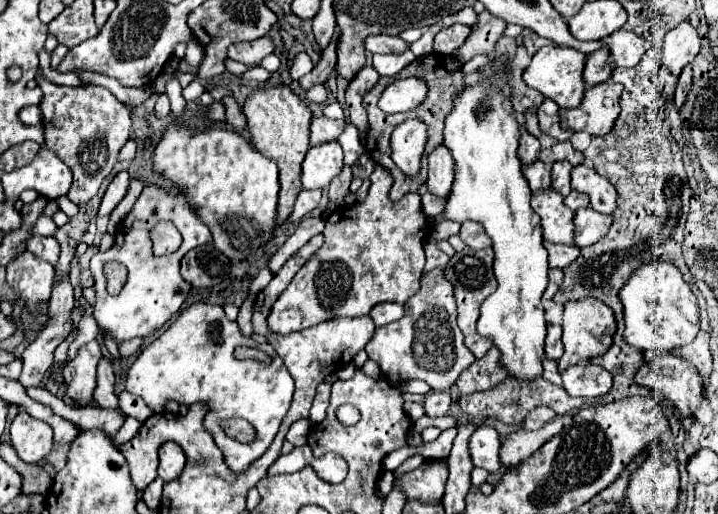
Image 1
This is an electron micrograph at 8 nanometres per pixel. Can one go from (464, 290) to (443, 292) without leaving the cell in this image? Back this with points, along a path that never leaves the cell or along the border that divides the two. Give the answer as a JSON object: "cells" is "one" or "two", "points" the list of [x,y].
{"cells":"two","points":[[444,270],[444,276],[454,289],[458,313],[456,318],[457,325],[463,334],[465,345],[475,355],[476,359]]}

